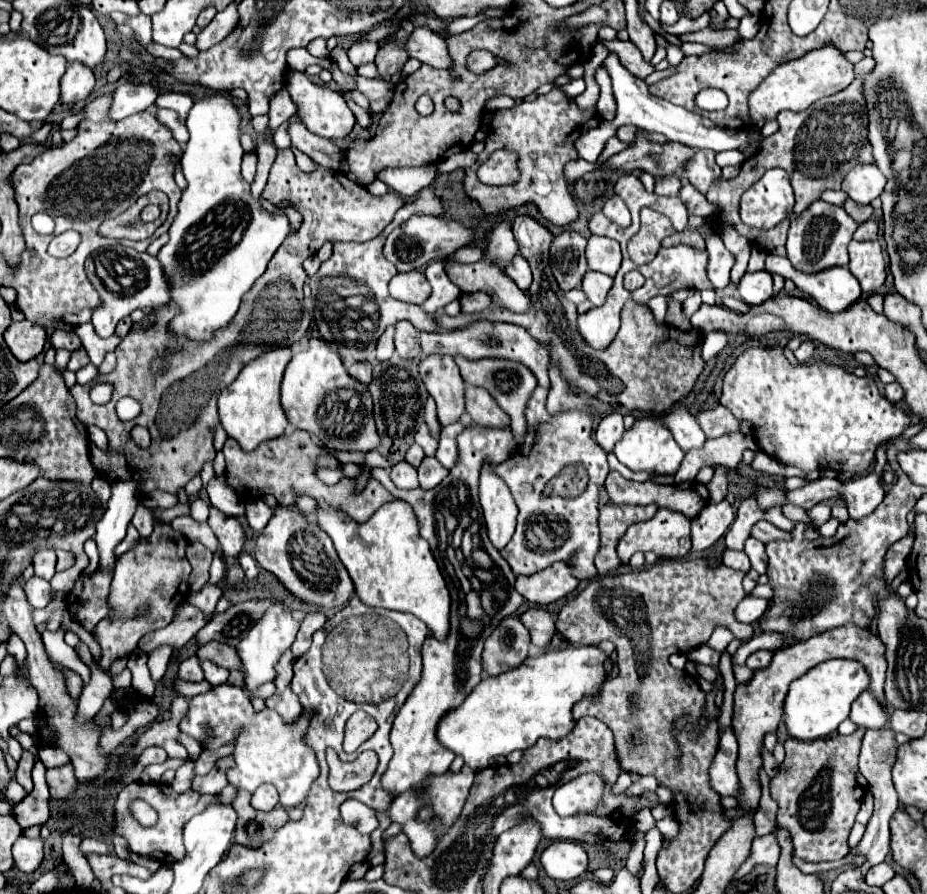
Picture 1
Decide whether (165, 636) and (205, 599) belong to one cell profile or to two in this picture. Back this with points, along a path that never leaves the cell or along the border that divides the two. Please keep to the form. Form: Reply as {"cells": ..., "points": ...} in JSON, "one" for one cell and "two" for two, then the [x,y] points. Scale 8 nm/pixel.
{"cells":"two","points":[[186,602],[189,602],[193,607],[196,607],[197,609],[199,609],[199,611],[202,611],[209,619]]}

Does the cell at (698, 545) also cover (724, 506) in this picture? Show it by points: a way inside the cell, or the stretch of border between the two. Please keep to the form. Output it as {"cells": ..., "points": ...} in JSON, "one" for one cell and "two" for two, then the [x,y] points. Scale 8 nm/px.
{"cells":"one","points":[[712,530]]}

